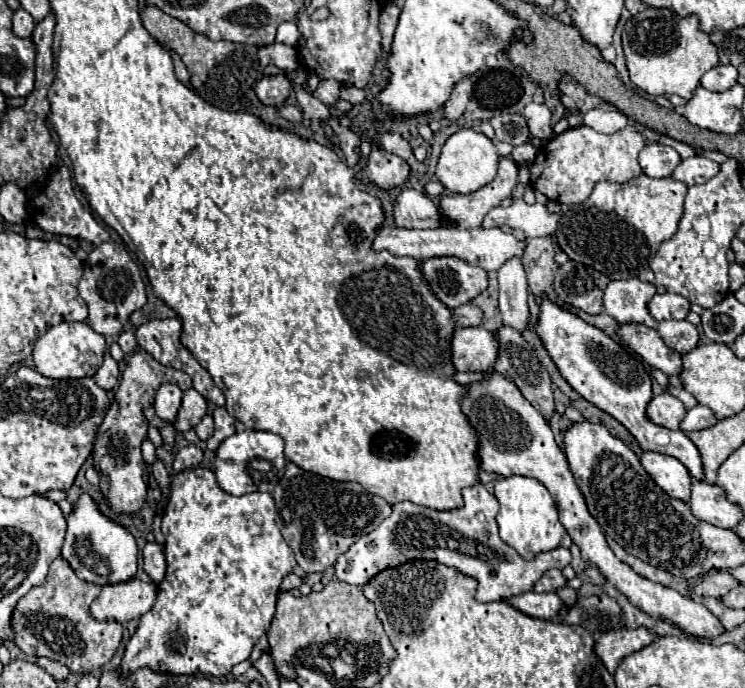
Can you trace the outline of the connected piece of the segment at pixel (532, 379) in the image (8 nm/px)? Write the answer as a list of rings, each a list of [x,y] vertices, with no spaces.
[[[507,325],[499,327],[495,331],[497,335],[497,341],[499,341],[499,355],[497,355],[497,361],[493,365],[495,371],[499,371],[501,375],[505,375],[507,379],[511,379],[519,391],[523,393],[523,397],[535,407],[539,409],[539,413],[543,413],[545,419],[549,419],[553,415],[553,391],[551,391],[551,379],[549,379],[549,373],[545,371],[545,367],[539,363],[533,347],[523,339],[523,335]]]

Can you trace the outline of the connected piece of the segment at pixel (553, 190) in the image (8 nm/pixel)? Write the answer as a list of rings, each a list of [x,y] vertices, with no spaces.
[[[633,123],[611,135],[597,133],[587,125],[567,129],[561,135],[555,135],[551,143],[545,143],[539,149],[535,163],[529,169],[531,187],[535,191],[541,191],[549,201],[557,201],[565,205],[581,203],[589,197],[591,189],[599,181],[627,183],[639,177],[643,171],[637,163],[637,155],[643,147],[645,147],[645,137],[635,129]]]

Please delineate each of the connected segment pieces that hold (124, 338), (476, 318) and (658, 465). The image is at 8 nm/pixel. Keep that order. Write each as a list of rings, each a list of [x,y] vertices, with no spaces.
[[[133,331],[121,333],[121,335],[119,335],[119,339],[117,339],[117,343],[119,343],[119,347],[123,349],[123,353],[125,353],[125,355],[135,353],[135,349],[137,349],[137,339],[135,339]]]
[[[467,303],[467,305],[461,305],[459,309],[453,311],[453,317],[457,321],[459,327],[473,327],[473,325],[481,325],[481,311]]]
[[[645,451],[641,455],[641,465],[651,475],[651,479],[667,495],[671,495],[675,499],[681,499],[681,501],[687,501],[687,497],[689,497],[689,485],[691,485],[691,475],[683,467],[681,461],[677,461],[671,455]]]

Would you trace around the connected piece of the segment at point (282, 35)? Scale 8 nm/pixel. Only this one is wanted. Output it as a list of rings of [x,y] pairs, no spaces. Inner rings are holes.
[[[293,21],[283,23],[277,29],[277,37],[275,37],[277,43],[285,43],[289,47],[297,47],[299,45],[299,39],[301,39],[301,33],[299,33],[299,29],[297,29],[297,25]]]

